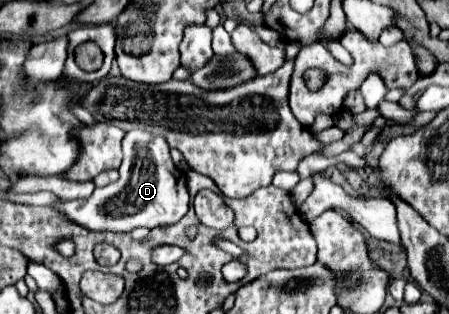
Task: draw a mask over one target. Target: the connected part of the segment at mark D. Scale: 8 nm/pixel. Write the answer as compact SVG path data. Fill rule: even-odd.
M130 131L122 141L122 151L124 161L116 183L96 189L88 199L56 201L52 203L52 209L90 231L132 233L136 227L154 229L178 223L188 211L188 187L186 175L172 163L168 143L162 137L152 137L144 131Z

